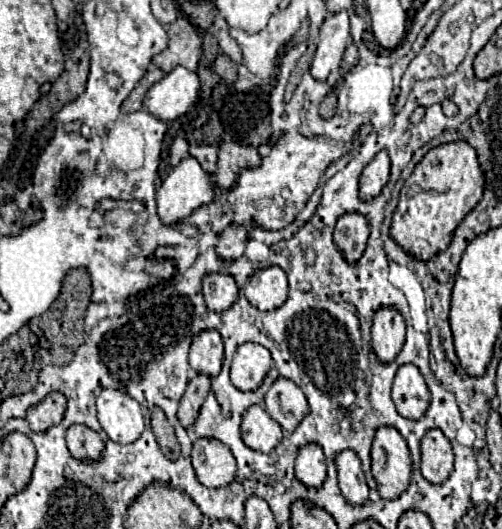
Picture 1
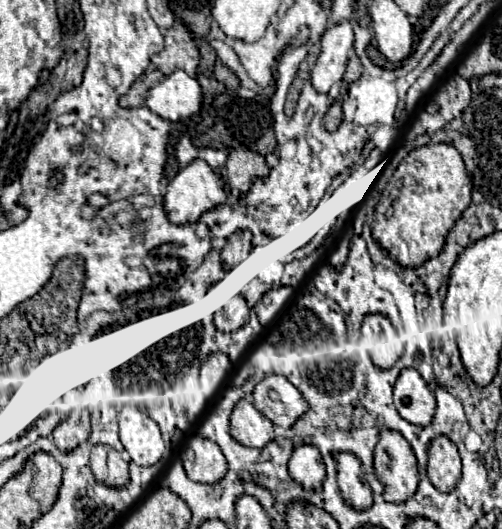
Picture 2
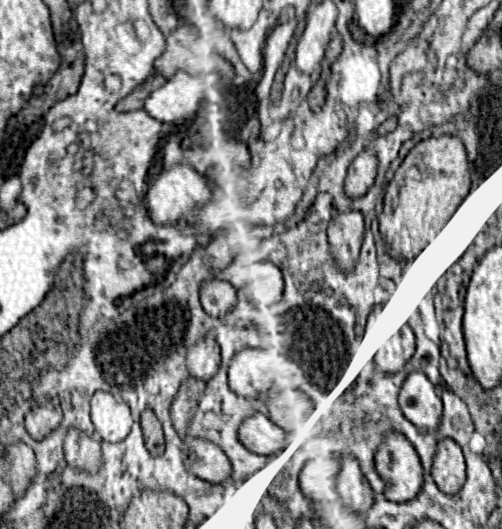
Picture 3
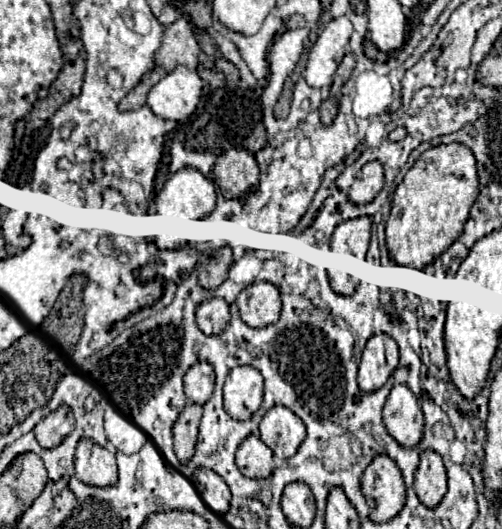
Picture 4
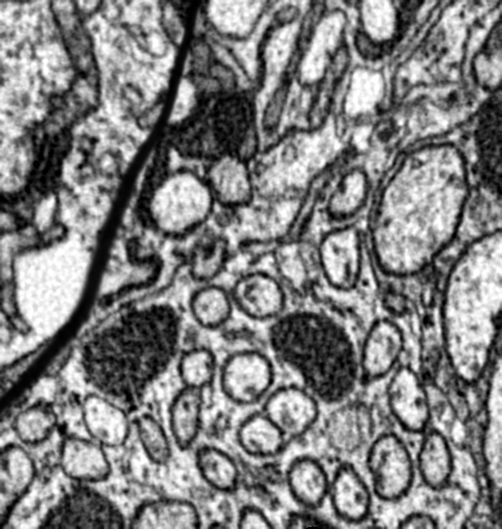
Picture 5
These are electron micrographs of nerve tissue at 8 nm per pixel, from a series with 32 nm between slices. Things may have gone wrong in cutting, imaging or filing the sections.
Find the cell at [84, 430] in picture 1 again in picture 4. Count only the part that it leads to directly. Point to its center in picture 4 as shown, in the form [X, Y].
[95, 466]

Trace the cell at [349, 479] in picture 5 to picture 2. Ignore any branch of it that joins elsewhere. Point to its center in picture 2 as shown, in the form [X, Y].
[356, 491]

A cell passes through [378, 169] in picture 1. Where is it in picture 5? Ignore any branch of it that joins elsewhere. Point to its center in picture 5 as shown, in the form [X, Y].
[348, 199]

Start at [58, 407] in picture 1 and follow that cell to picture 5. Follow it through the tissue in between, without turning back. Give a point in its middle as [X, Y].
[32, 426]

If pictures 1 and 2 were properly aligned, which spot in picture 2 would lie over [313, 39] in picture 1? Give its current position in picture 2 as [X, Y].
[313, 46]

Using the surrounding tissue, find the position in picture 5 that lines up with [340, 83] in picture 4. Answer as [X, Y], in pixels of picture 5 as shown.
[332, 77]

